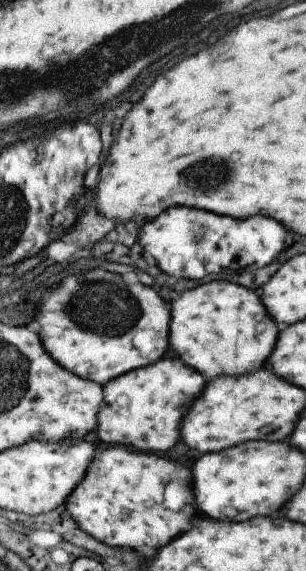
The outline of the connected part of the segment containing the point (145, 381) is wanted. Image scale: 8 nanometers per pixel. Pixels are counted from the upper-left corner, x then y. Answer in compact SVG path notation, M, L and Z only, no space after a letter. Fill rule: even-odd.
M162 358L140 370L127 372L103 386L104 400L99 410L96 432L102 442L114 446L134 446L147 453L166 452L180 440L178 424L204 388L204 376L178 358Z

